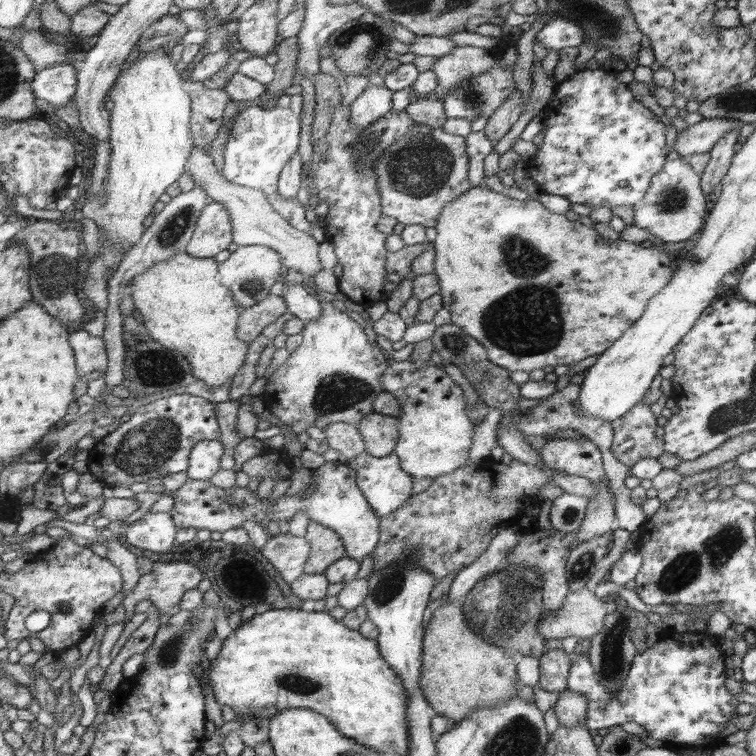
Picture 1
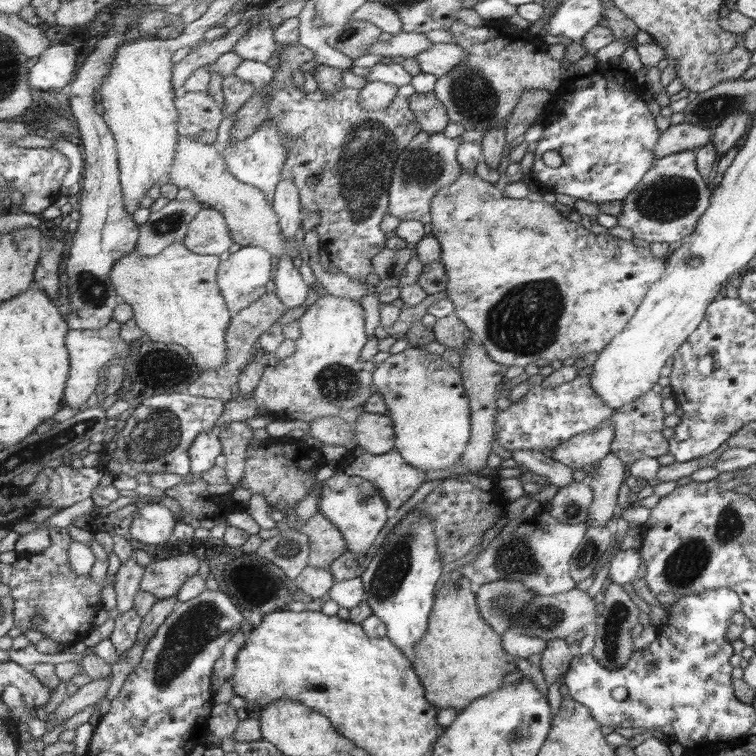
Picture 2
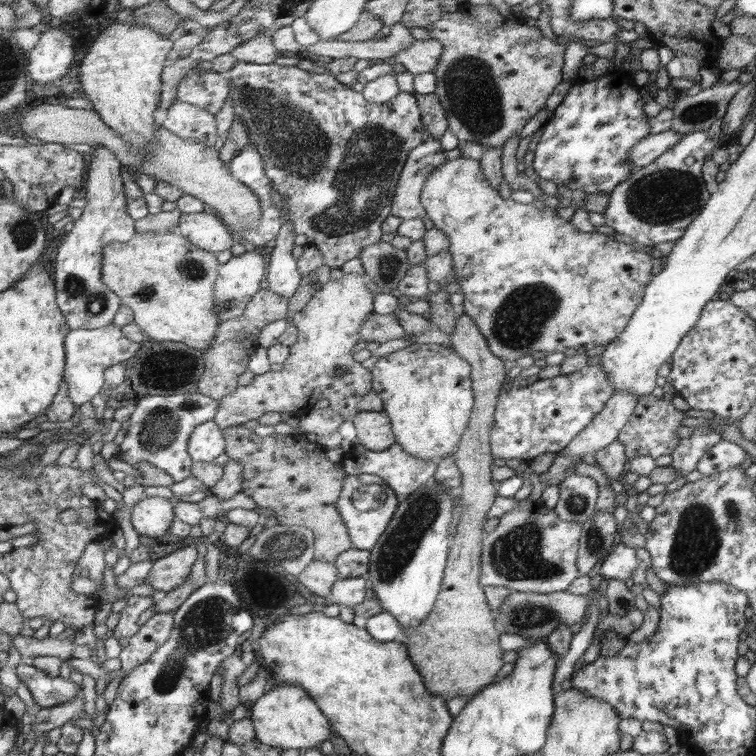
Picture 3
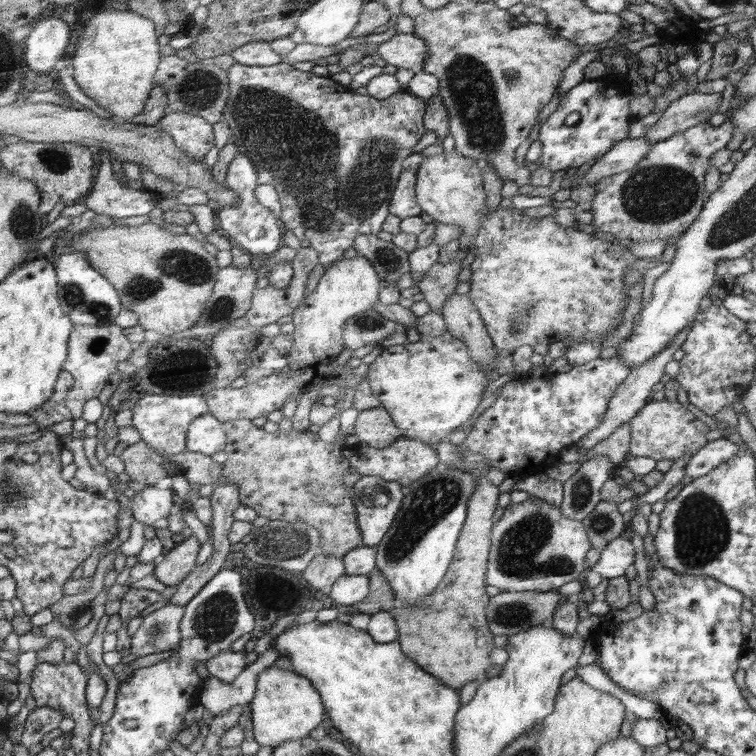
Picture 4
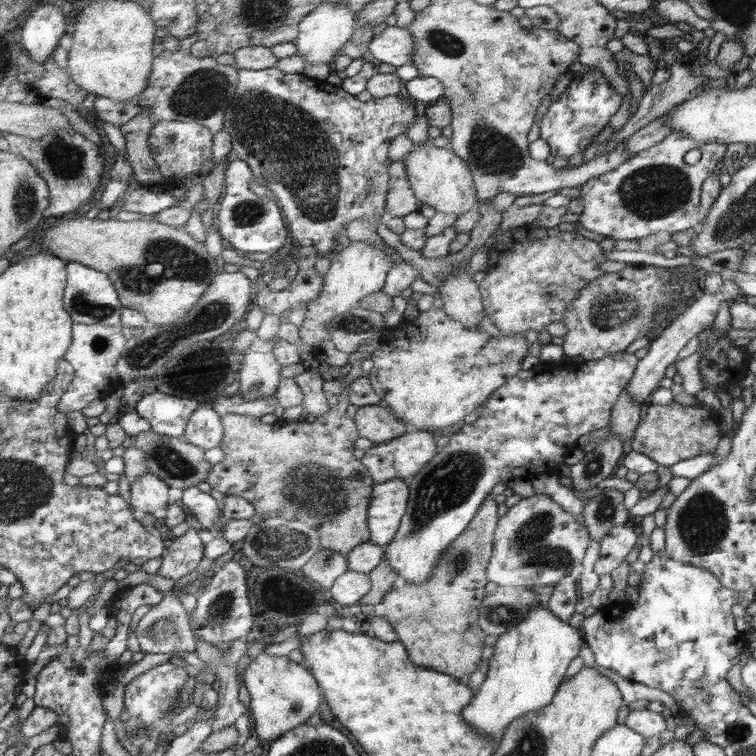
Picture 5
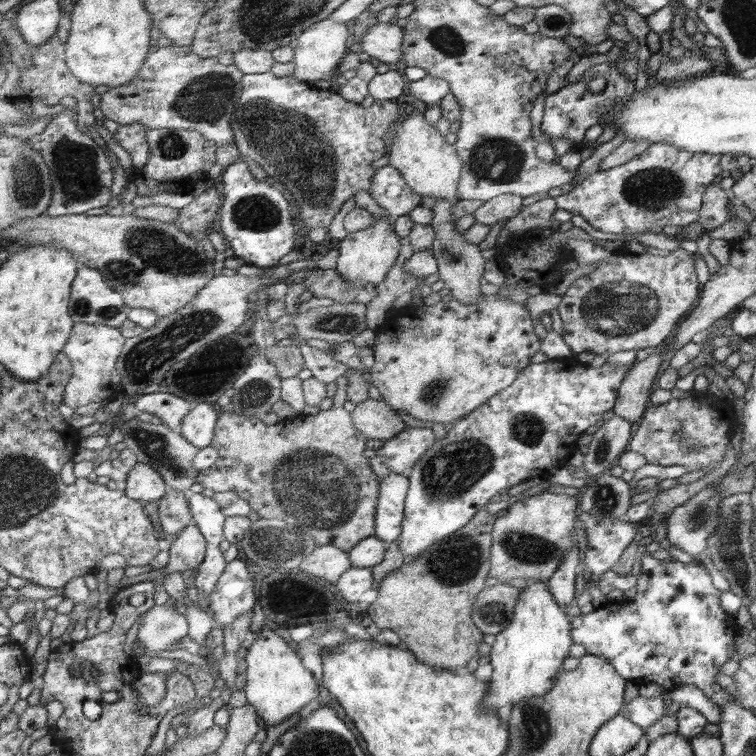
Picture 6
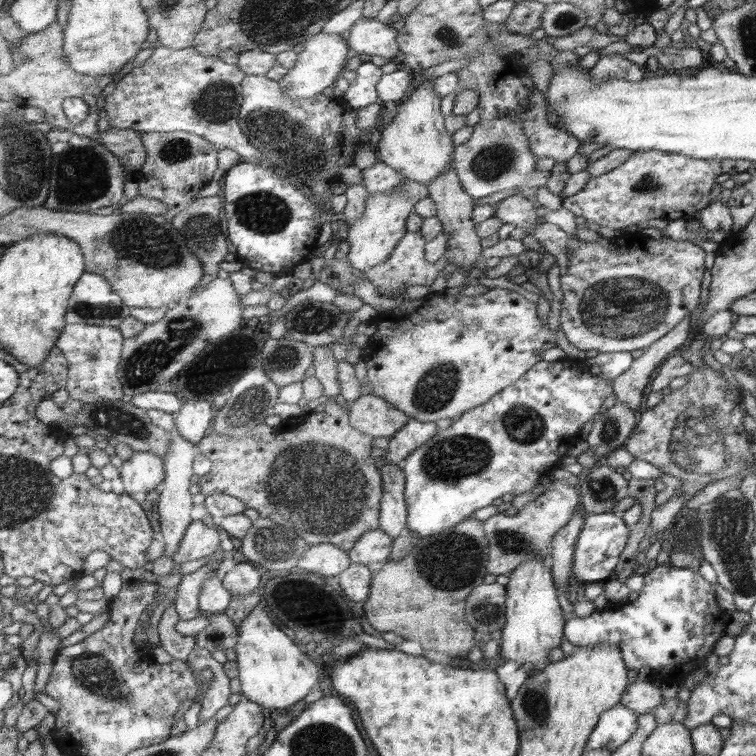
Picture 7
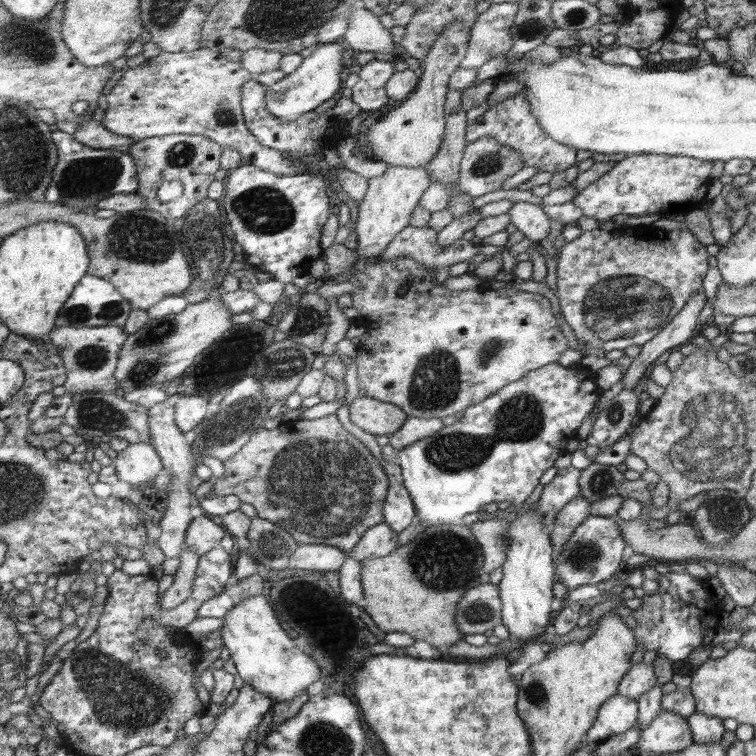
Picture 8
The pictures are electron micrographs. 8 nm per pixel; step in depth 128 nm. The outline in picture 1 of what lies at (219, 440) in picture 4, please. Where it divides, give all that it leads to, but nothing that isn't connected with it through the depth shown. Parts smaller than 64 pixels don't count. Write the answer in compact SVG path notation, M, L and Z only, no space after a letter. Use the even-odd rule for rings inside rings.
M201 440L193 448L189 459L187 476L196 480L210 480L221 469L220 458L224 456L225 446L219 441Z

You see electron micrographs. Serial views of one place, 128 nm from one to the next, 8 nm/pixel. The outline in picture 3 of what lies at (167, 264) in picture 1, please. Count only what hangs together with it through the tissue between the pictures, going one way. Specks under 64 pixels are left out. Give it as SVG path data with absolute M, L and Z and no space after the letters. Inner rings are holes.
M177 232L136 233L126 242L112 241L102 249L105 286L132 309L133 322L154 341L182 342L206 352L214 342L220 318L216 312L217 253L196 247Z

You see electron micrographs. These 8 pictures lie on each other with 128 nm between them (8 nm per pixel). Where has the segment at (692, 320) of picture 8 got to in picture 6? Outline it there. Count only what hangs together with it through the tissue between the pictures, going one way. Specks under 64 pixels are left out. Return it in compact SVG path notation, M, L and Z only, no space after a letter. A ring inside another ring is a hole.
M664 345L651 350L650 355L642 361L636 360L634 368L622 381L620 395L614 407L614 413L631 424L638 422L648 408L649 394L654 384L654 378L660 372Z

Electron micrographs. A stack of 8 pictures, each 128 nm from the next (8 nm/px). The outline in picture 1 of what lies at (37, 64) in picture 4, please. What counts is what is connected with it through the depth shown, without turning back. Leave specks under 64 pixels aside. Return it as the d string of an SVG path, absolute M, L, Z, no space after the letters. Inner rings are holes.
M68 61L50 65L34 75L33 91L54 107L64 107L74 100L77 90L76 68Z

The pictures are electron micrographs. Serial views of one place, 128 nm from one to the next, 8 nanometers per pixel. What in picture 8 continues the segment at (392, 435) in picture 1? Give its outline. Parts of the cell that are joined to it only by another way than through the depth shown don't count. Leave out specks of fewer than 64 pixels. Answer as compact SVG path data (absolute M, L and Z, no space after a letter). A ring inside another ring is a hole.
M367 394L350 403L349 413L354 425L375 437L395 435L409 418L398 405L376 400Z

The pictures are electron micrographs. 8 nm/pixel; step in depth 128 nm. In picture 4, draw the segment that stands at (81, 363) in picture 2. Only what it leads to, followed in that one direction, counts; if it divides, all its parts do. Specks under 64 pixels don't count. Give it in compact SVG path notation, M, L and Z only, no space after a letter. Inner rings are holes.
M74 325L68 338L68 352L62 363L62 370L70 372L74 377L73 388L66 399L66 406L73 413L73 419L82 416L82 406L96 398L108 384L108 376L117 372L118 363L126 360L134 349L134 344L128 340L123 328L113 325Z

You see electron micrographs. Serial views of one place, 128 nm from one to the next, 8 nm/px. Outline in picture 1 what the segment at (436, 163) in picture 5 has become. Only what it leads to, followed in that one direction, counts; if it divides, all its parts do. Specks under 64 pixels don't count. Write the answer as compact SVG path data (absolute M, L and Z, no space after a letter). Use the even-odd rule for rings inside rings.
M484 186L471 187L468 192L452 200L441 212L441 217L433 228L438 233L433 242L436 251L433 272L438 276L441 287L439 294L443 306L450 311L451 322L484 345L490 362L511 372L524 370L529 373L537 368L543 369L545 366L570 365L584 360L587 356L602 354L620 339L626 330L629 330L630 326L640 319L640 316L645 314L650 300L667 286L677 266L676 259L655 246L645 248L640 243L621 238L616 241L604 238L597 233L595 228L588 228L580 221L574 222L574 220L568 220L565 215L551 212L538 200L515 200L507 194L498 194Z

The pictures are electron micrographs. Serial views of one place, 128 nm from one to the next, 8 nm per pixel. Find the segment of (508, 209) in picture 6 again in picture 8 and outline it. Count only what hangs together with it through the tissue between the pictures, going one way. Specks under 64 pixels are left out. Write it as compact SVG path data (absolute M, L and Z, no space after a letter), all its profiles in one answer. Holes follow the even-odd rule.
M518 202L507 212L510 216L511 224L526 238L536 242L546 238L550 233L554 222L546 215L541 206L530 204L530 202Z

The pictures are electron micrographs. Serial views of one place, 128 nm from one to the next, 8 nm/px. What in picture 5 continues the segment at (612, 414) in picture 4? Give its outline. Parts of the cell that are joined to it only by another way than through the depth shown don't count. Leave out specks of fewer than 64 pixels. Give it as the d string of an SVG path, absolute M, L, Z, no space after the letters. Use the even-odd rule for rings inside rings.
M723 280L722 287L717 292L704 292L703 296L694 301L694 304L690 304L690 307L686 308L666 328L660 330L658 336L649 343L648 353L639 360L633 379L629 384L626 384L628 393L638 401L648 402L649 396L660 386L660 380L664 378L666 368L678 360L678 352L690 342L690 338L698 336L702 330L706 330L706 328L710 327L710 324L713 324L720 306L724 306L724 304L730 305L732 302L744 297L741 286L738 286L734 280Z

